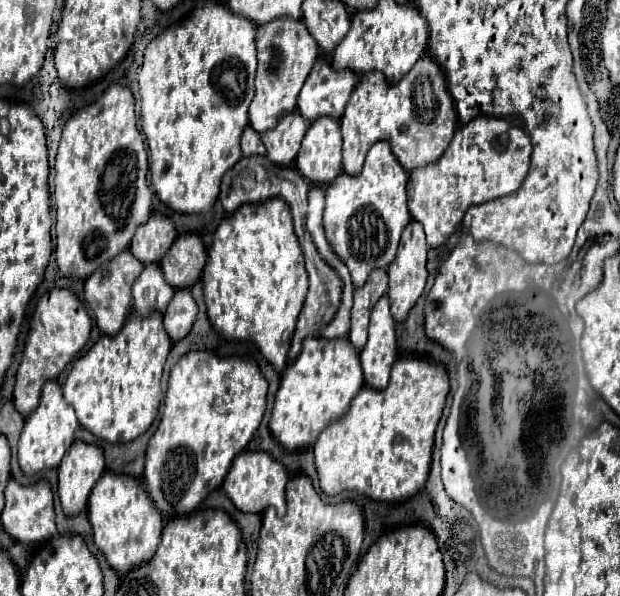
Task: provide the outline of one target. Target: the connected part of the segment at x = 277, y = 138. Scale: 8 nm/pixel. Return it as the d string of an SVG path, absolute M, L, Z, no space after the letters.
M298 112L284 114L284 118L280 118L280 122L276 122L272 130L260 134L260 140L268 152L266 156L274 164L290 166L298 154L304 132L306 132L306 122L304 118L300 118Z

